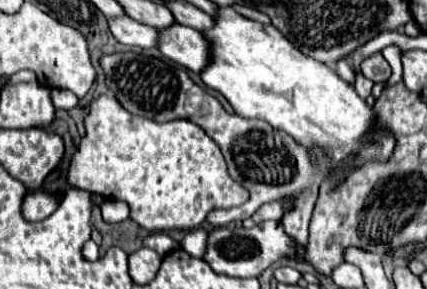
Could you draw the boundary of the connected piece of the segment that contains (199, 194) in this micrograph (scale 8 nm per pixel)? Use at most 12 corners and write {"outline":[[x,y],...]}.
{"outline":[[92,101],[68,181],[146,231],[248,191],[188,119]]}

